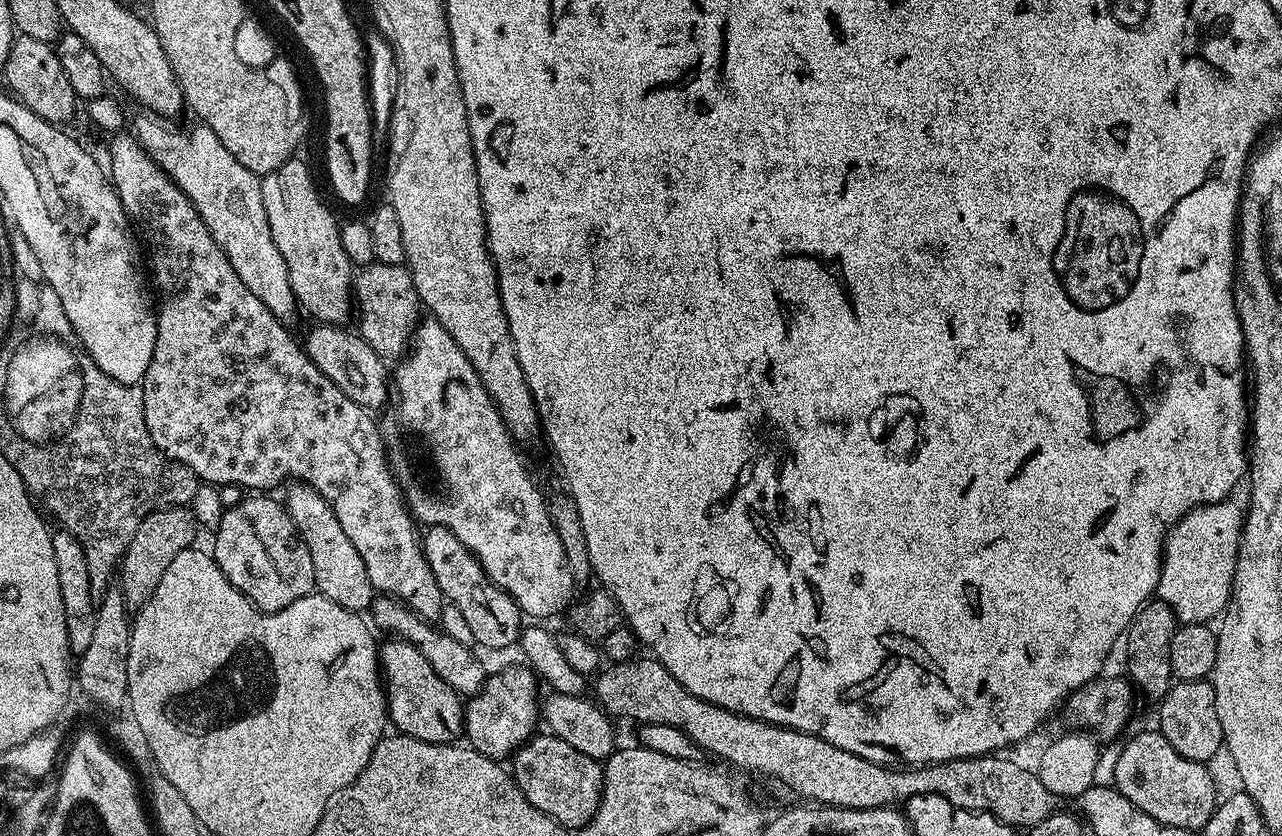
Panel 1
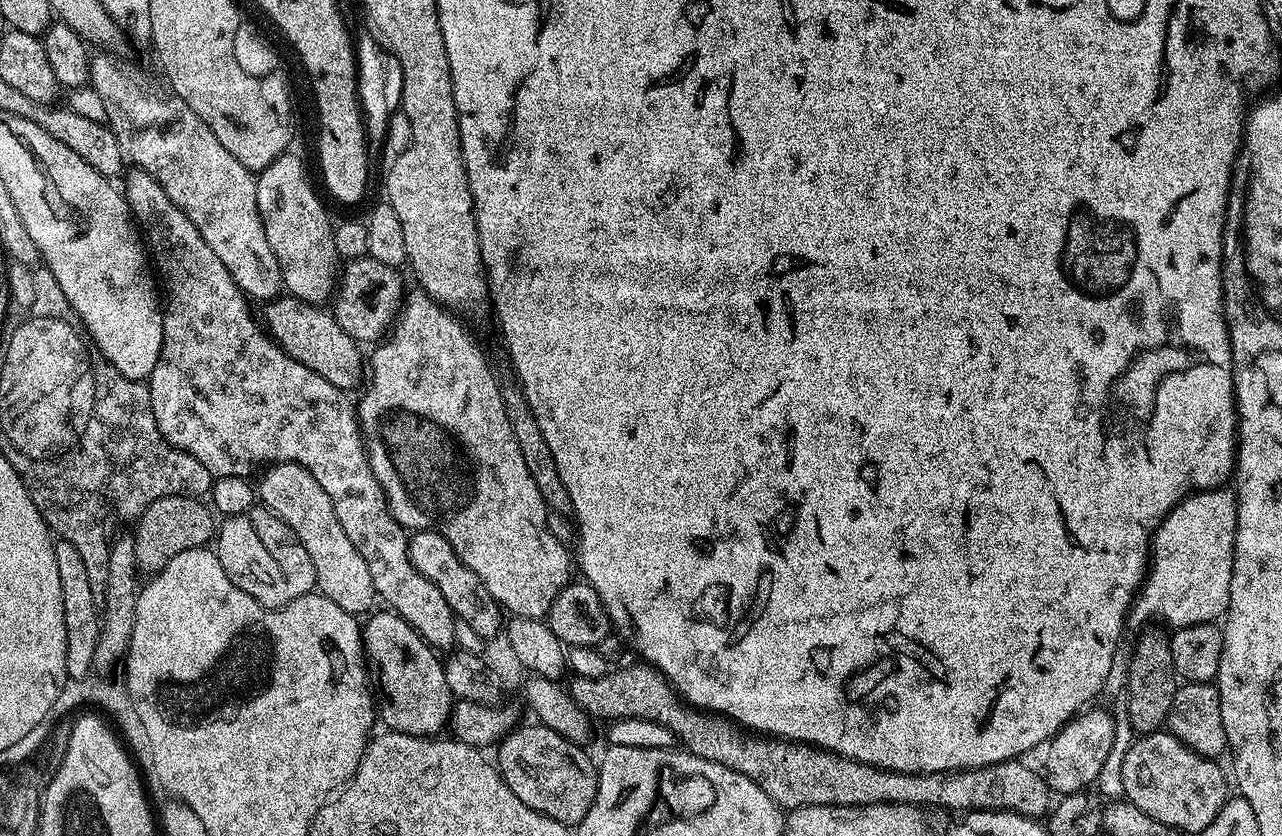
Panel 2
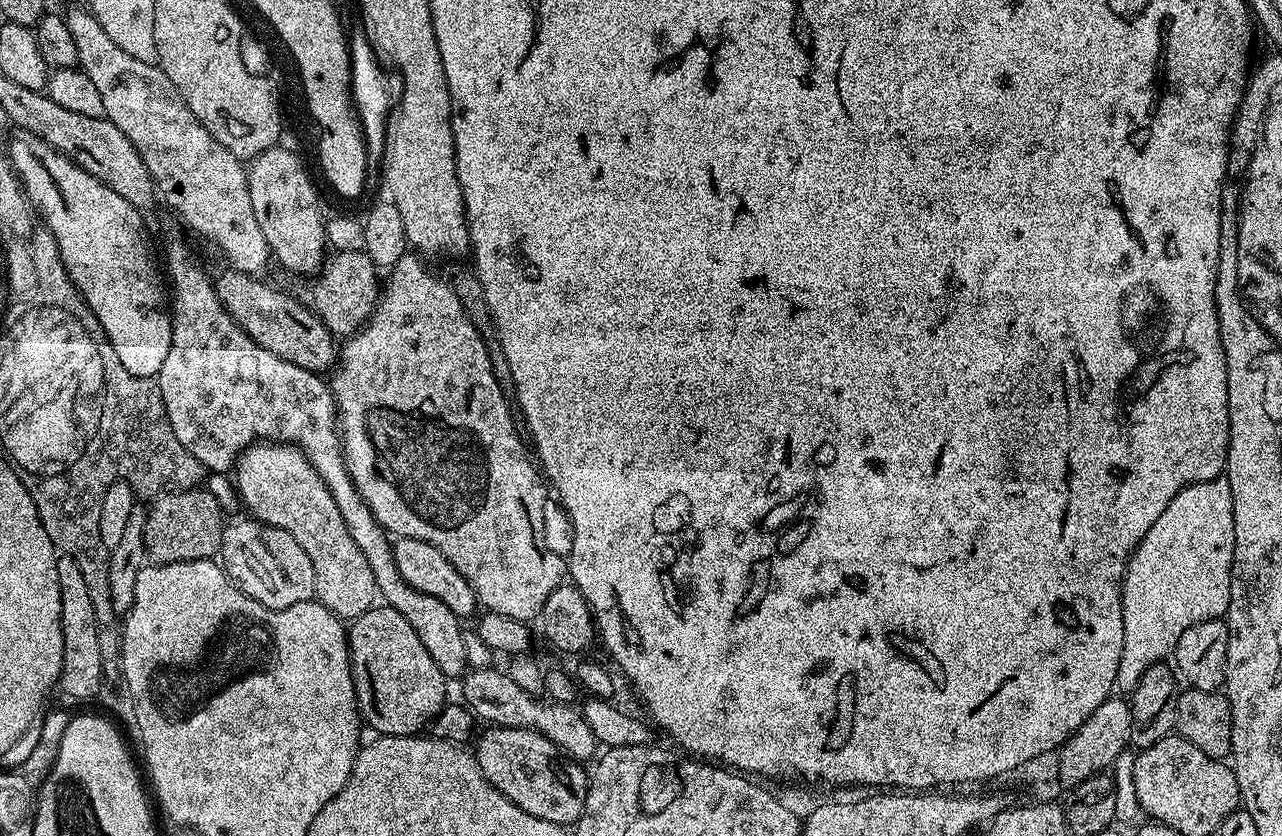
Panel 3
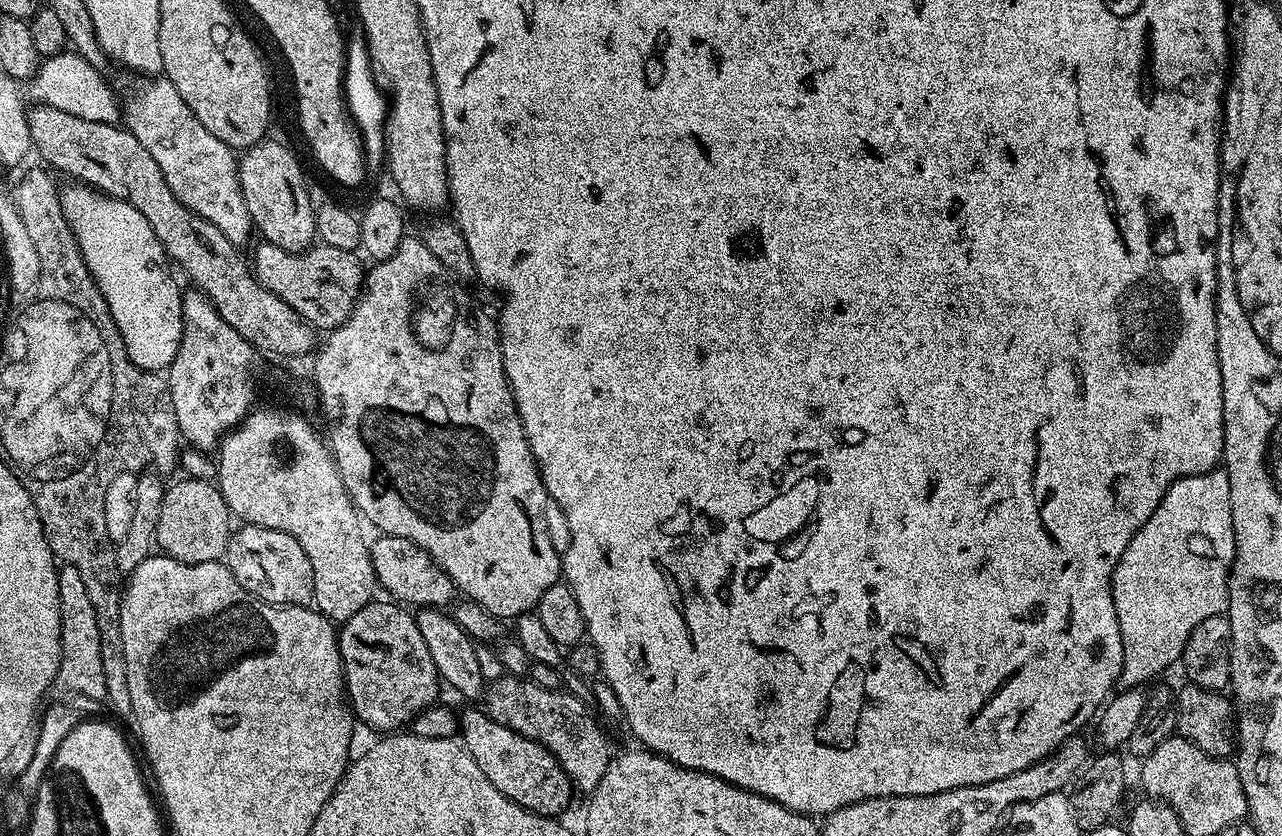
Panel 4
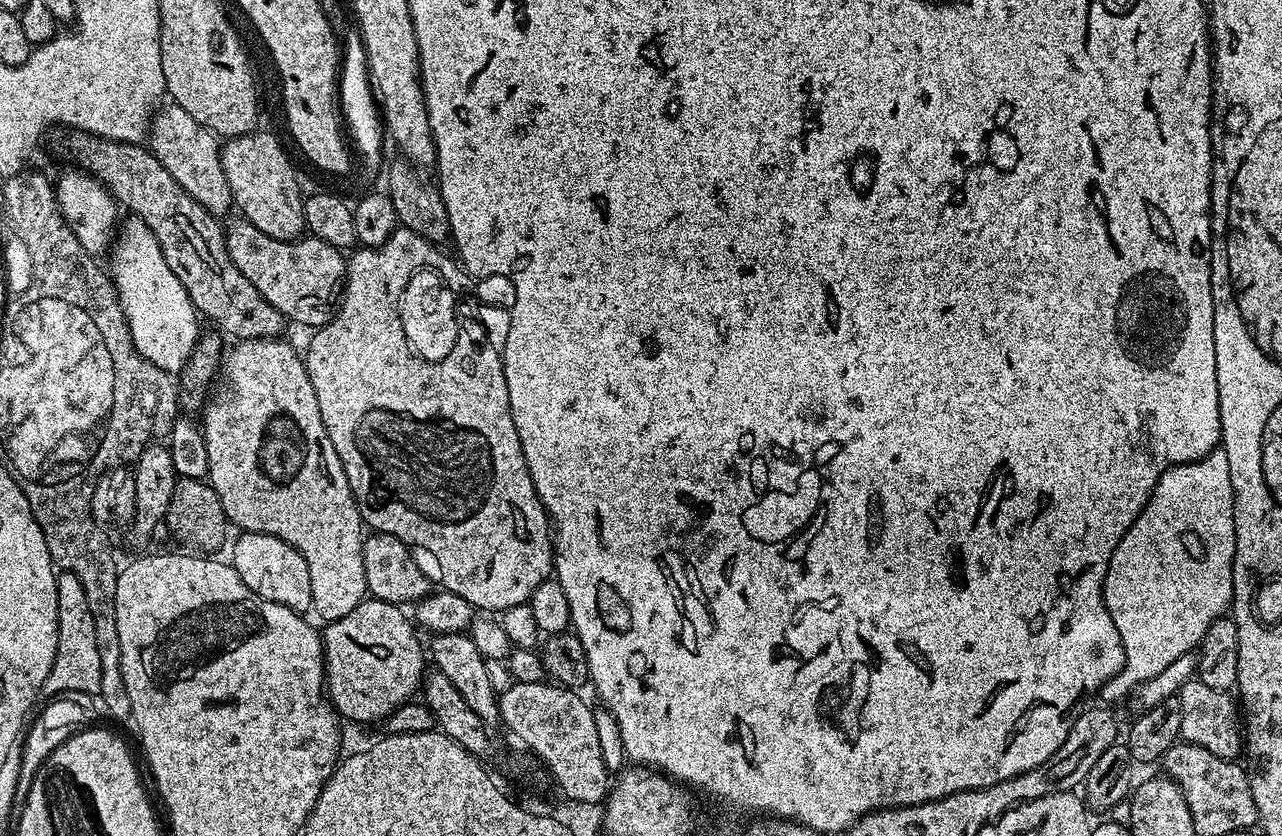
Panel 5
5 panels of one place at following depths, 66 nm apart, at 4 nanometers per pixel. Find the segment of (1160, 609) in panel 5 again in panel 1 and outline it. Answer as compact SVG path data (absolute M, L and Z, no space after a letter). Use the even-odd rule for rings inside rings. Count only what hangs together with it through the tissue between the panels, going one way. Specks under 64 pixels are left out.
M1229 498L1191 508L1168 533L1164 542L1164 562L1160 565L1160 585L1155 595L1171 606L1180 624L1208 624L1227 609L1232 598L1232 579L1245 519L1245 505L1241 501L1239 504L1236 498Z

